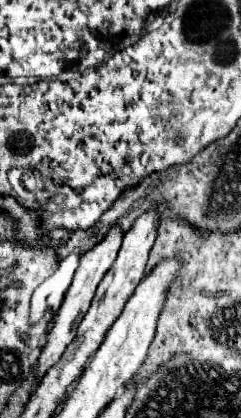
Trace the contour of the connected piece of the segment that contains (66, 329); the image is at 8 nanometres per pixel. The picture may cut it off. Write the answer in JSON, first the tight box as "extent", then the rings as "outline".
{"extent":[37,224,123,376],"outline":[[[117,224],[111,226],[111,230],[107,232],[107,236],[101,240],[101,244],[95,244],[95,248],[87,250],[83,256],[81,256],[81,264],[73,276],[73,282],[69,286],[69,290],[65,292],[65,298],[63,298],[63,304],[55,316],[55,326],[53,330],[47,334],[47,342],[43,344],[41,348],[41,356],[39,356],[39,364],[37,364],[37,370],[39,370],[39,376],[43,376],[53,364],[57,364],[57,360],[61,358],[61,354],[65,352],[65,348],[73,342],[75,338],[75,332],[77,332],[77,326],[79,322],[83,320],[83,316],[87,314],[89,306],[91,306],[91,300],[93,300],[93,294],[97,290],[97,284],[101,282],[101,278],[105,276],[105,272],[111,268],[111,264],[115,262],[115,256],[121,248],[121,240],[123,240],[123,228],[119,228]]]}

